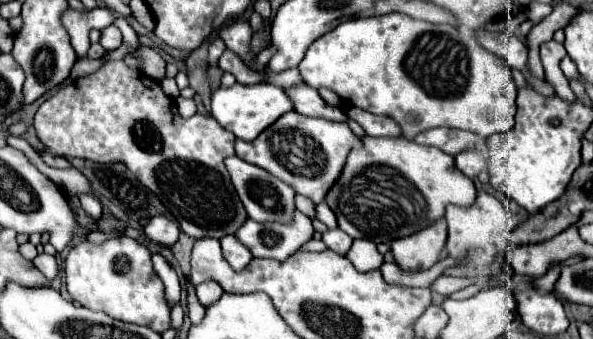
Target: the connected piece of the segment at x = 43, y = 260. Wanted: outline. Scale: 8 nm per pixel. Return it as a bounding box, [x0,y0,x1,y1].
[34,254,58,280]

